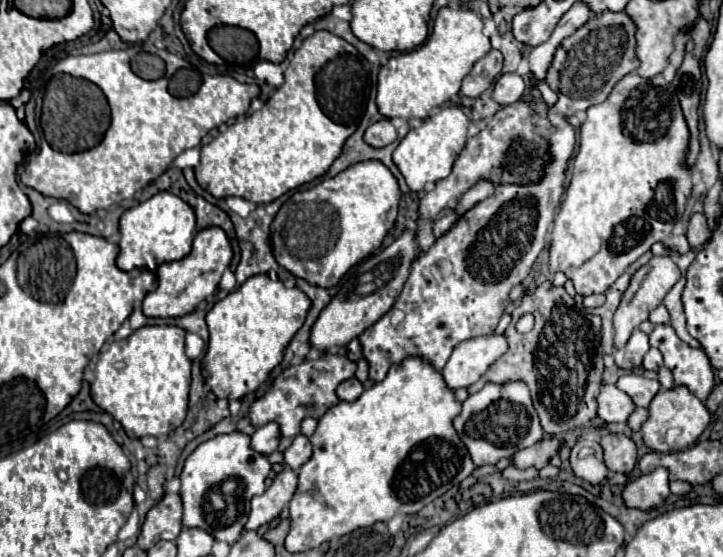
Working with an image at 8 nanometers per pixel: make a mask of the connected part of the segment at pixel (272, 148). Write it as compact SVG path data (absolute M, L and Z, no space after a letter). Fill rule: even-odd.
M316 31L294 53L282 87L264 107L202 145L202 159L194 169L198 185L216 199L244 197L258 205L322 177L338 159L344 141L356 131L370 89L368 61L334 33Z

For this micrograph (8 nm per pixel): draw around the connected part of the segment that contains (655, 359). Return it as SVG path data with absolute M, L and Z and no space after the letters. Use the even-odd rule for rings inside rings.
M650 349L646 355L644 355L644 363L642 367L644 369L652 369L652 371L658 371L658 367L662 365L662 355L658 349Z

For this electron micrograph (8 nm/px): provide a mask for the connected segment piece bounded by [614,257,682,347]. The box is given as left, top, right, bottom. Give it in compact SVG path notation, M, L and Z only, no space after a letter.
M652 257L646 265L642 265L630 279L630 285L628 289L624 291L622 295L622 301L614 313L614 331L616 331L616 337L614 337L614 347L624 347L630 333L642 323L648 319L650 311L656 309L662 299L666 297L666 293L676 285L676 281L682 277L676 261L672 257Z

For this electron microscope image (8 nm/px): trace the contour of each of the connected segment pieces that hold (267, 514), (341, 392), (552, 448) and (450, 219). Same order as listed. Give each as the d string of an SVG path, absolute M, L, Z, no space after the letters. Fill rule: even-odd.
M284 467L284 471L280 471L274 477L274 481L266 489L266 493L252 499L252 511L250 511L250 517L248 517L248 523L244 525L244 529L246 531L258 529L260 525L264 525L272 517L276 517L284 509L284 505L292 499L296 485L298 485L298 477L294 475L292 469Z
M356 377L342 381L338 385L338 389L336 389L336 393L338 393L338 397L342 401L354 401L354 399L358 399L362 395L362 391L364 391L364 387L362 387L362 383Z
M546 437L546 439L538 441L536 445L514 453L512 465L518 469L526 469L526 467L542 469L544 465L548 465L550 457L554 457L558 453L558 449L560 449L560 441L554 437Z
M448 213L448 215L444 215L442 219L436 219L434 221L434 225L432 225L432 233L434 233L434 237L438 239L438 237L442 237L442 235L446 235L450 229L452 229L452 225L458 221L458 213Z

